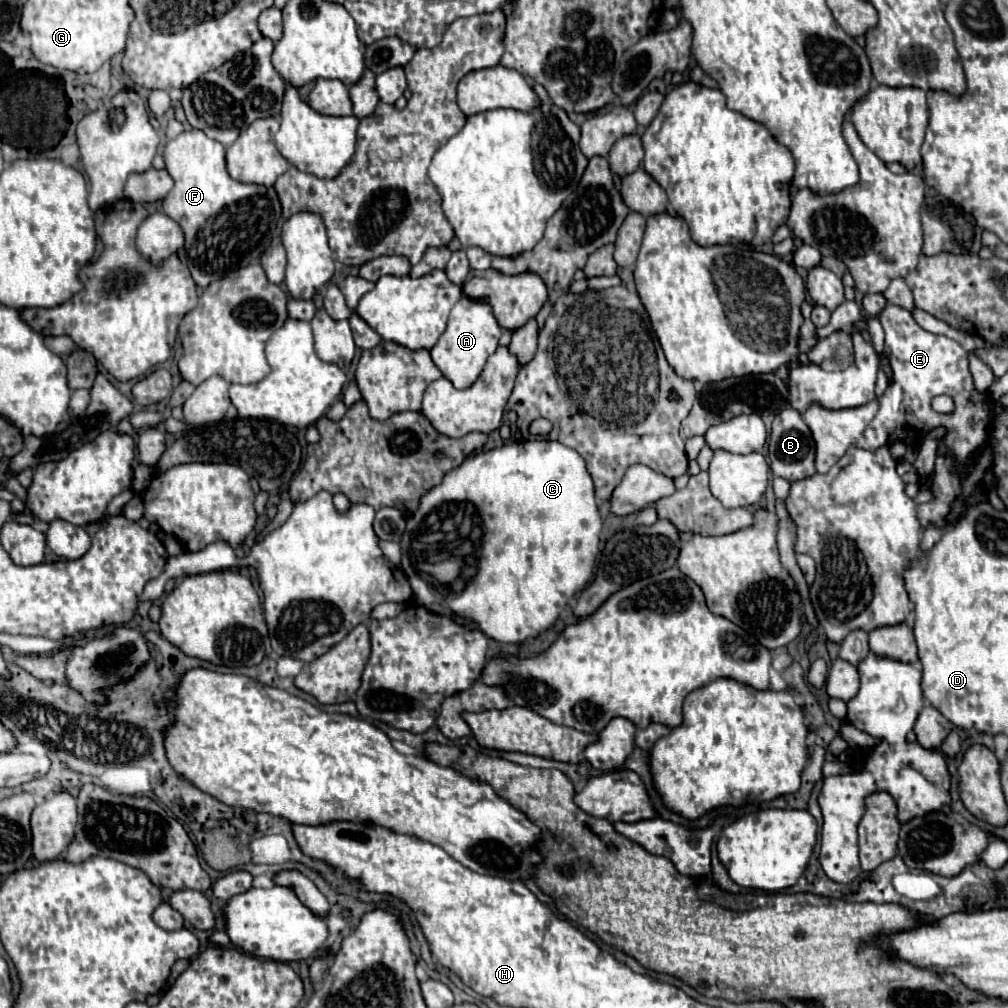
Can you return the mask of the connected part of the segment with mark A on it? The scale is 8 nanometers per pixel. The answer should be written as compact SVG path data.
M462 296L452 308L448 328L440 336L438 344L430 350L430 356L438 366L438 370L444 374L444 378L448 378L454 384L454 388L470 388L480 376L488 356L494 354L494 350L498 348L500 336L502 330L492 314L492 308L484 302Z

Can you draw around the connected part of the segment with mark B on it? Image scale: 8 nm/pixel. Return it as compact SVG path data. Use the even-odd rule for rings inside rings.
M786 408L774 418L770 442L768 442L768 458L770 458L770 468L772 468L774 476L786 478L788 482L804 480L804 478L816 474L812 434L810 434L810 428L806 426L806 422L802 420L802 416L794 408Z

